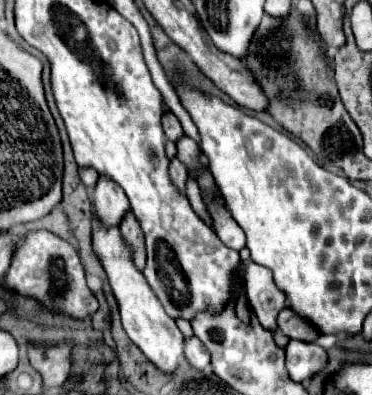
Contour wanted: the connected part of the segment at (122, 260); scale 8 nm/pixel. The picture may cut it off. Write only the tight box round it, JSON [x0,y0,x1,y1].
[92,216,184,374]

